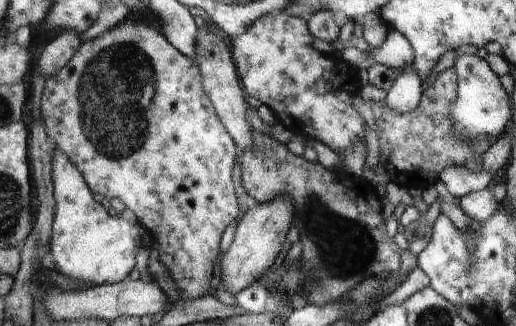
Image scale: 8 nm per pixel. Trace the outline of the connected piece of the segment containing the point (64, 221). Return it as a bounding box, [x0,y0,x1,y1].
[48,149,150,284]

